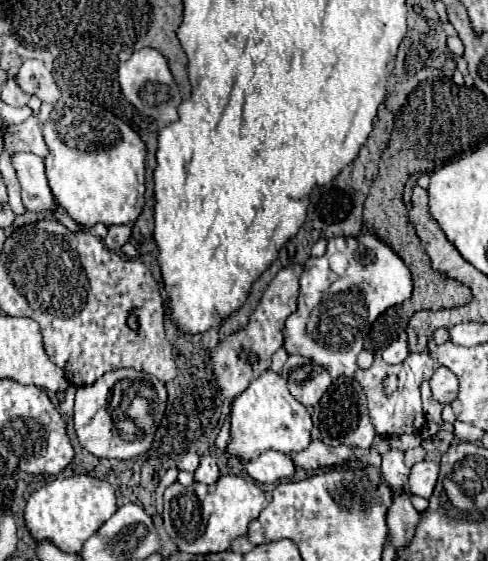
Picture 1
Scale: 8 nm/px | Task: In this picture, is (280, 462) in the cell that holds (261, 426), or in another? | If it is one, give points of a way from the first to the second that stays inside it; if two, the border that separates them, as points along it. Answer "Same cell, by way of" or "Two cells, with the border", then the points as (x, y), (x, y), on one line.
Two cells, with the border (244, 462), (252, 461), (253, 459), (260, 457), (262, 454), (268, 453), (270, 450), (280, 451), (281, 453), (288, 453), (292, 456)

